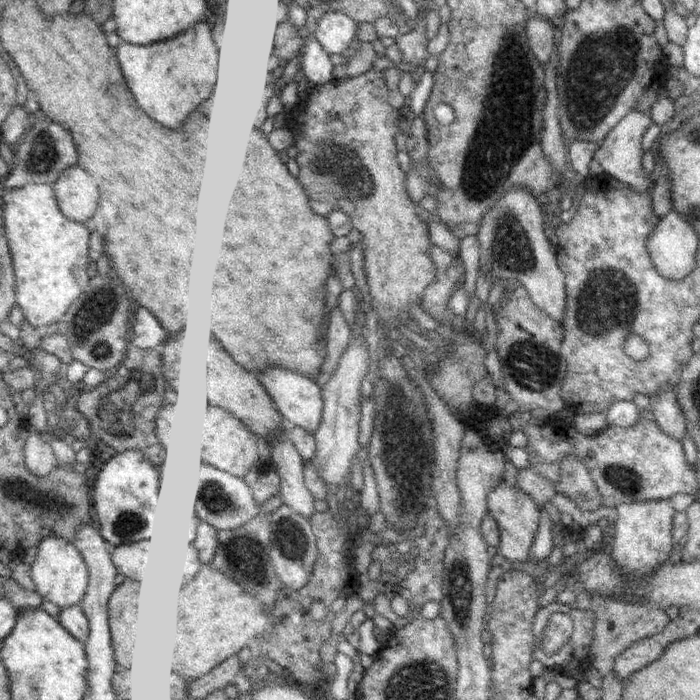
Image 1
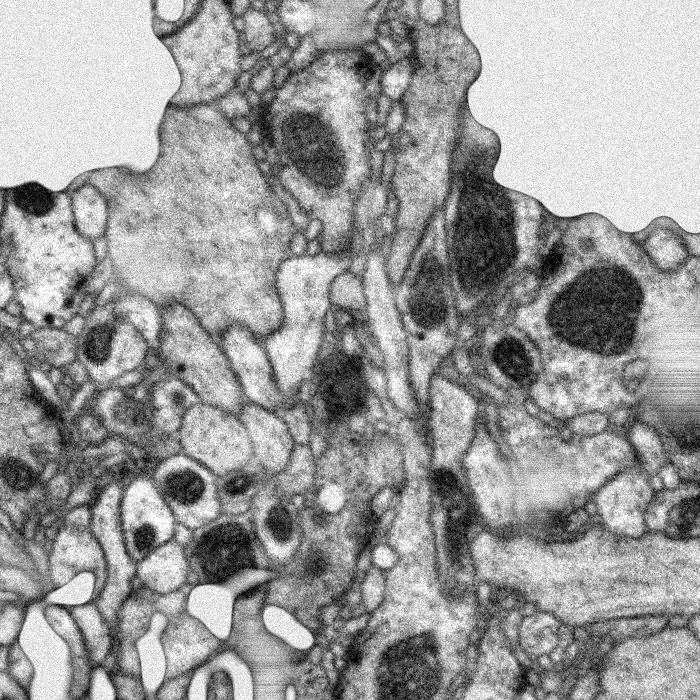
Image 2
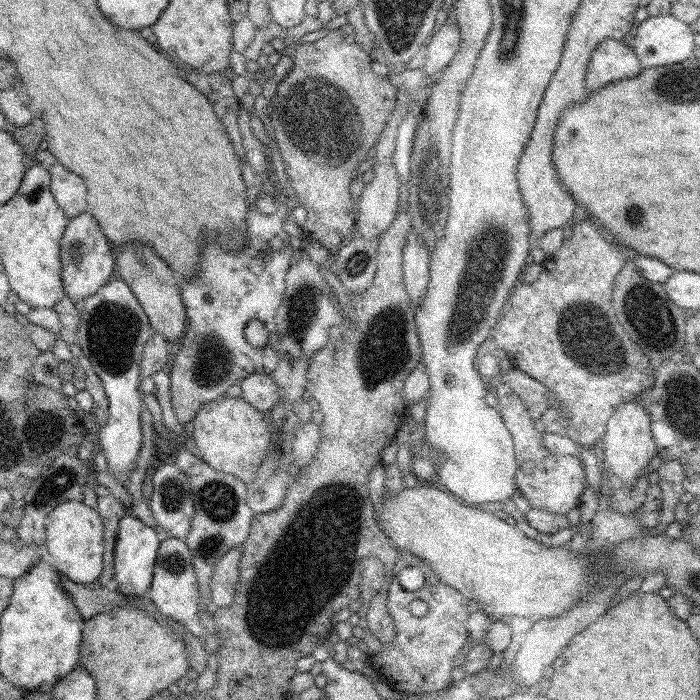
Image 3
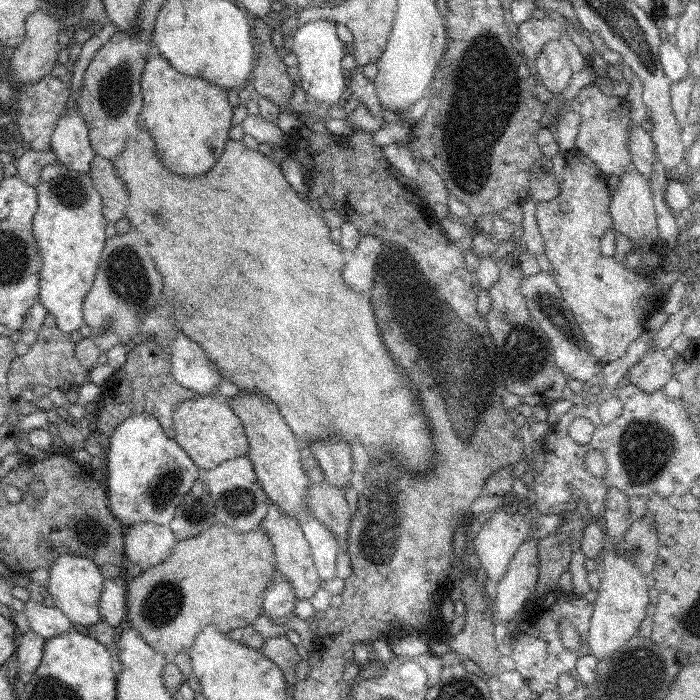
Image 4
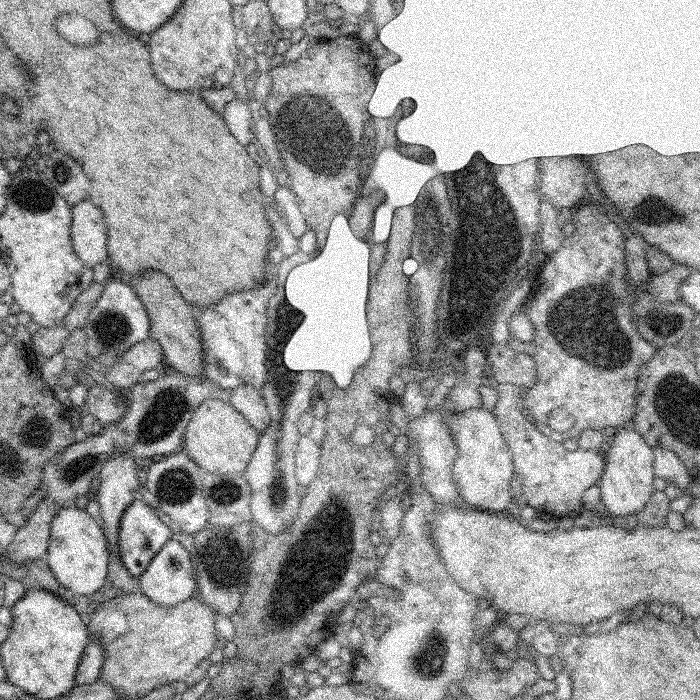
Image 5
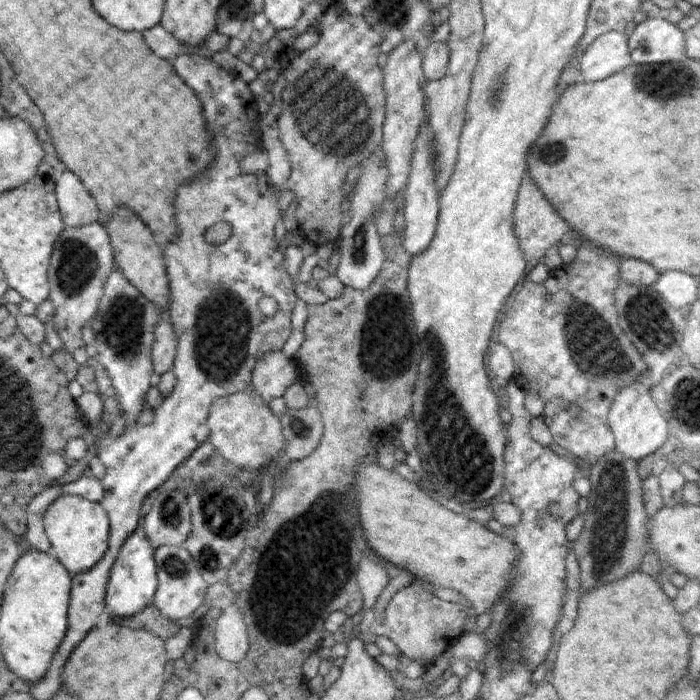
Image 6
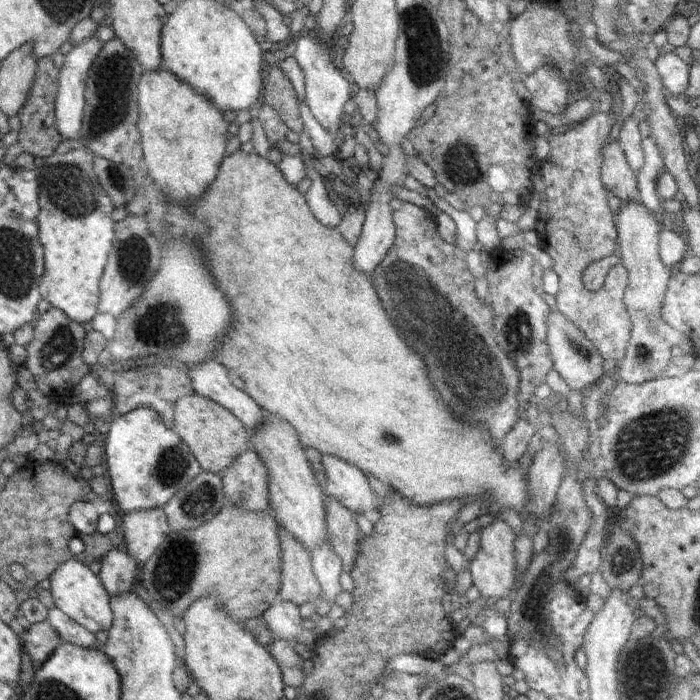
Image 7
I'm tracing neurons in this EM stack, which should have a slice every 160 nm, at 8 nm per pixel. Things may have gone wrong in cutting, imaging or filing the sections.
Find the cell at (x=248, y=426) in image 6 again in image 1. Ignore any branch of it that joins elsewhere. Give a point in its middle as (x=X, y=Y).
(x=216, y=437)

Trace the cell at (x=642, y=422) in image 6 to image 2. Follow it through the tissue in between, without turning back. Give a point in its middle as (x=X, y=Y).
(x=622, y=504)

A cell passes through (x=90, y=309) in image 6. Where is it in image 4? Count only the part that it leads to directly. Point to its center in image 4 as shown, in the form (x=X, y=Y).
(x=70, y=144)

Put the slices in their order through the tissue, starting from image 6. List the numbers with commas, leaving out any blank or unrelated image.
6, 3, 5, 2, 1, 4, 7

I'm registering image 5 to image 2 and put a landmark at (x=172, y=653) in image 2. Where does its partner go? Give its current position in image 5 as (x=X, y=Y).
(x=172, y=653)

